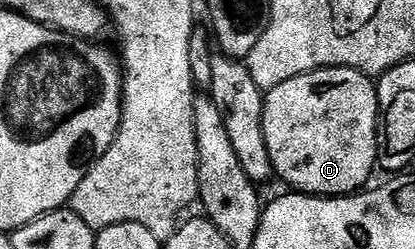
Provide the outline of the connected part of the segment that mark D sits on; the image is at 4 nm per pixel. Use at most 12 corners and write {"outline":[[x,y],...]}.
{"outline":[[317,68],[264,93],[276,179],[347,196],[377,162],[377,85]]}

